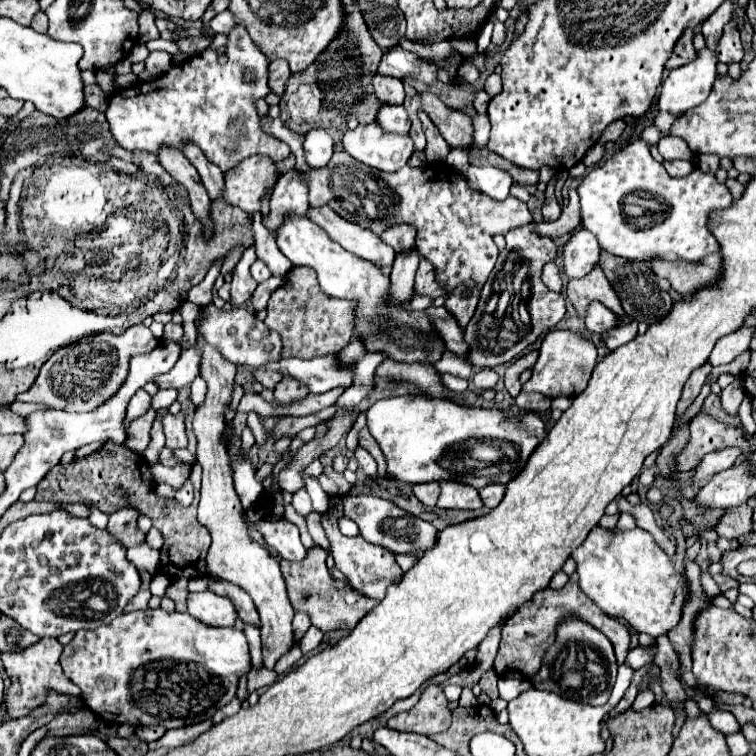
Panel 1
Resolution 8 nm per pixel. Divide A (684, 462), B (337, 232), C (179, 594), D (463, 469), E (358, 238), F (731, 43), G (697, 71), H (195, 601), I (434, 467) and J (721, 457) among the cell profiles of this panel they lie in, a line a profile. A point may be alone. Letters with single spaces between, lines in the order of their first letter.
A
B E
C
D I
F
G
H
J

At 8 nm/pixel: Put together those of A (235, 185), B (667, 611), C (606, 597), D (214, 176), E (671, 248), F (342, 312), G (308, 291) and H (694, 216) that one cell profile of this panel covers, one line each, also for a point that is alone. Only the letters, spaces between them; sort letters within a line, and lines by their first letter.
A
B C
D
E H
F G

